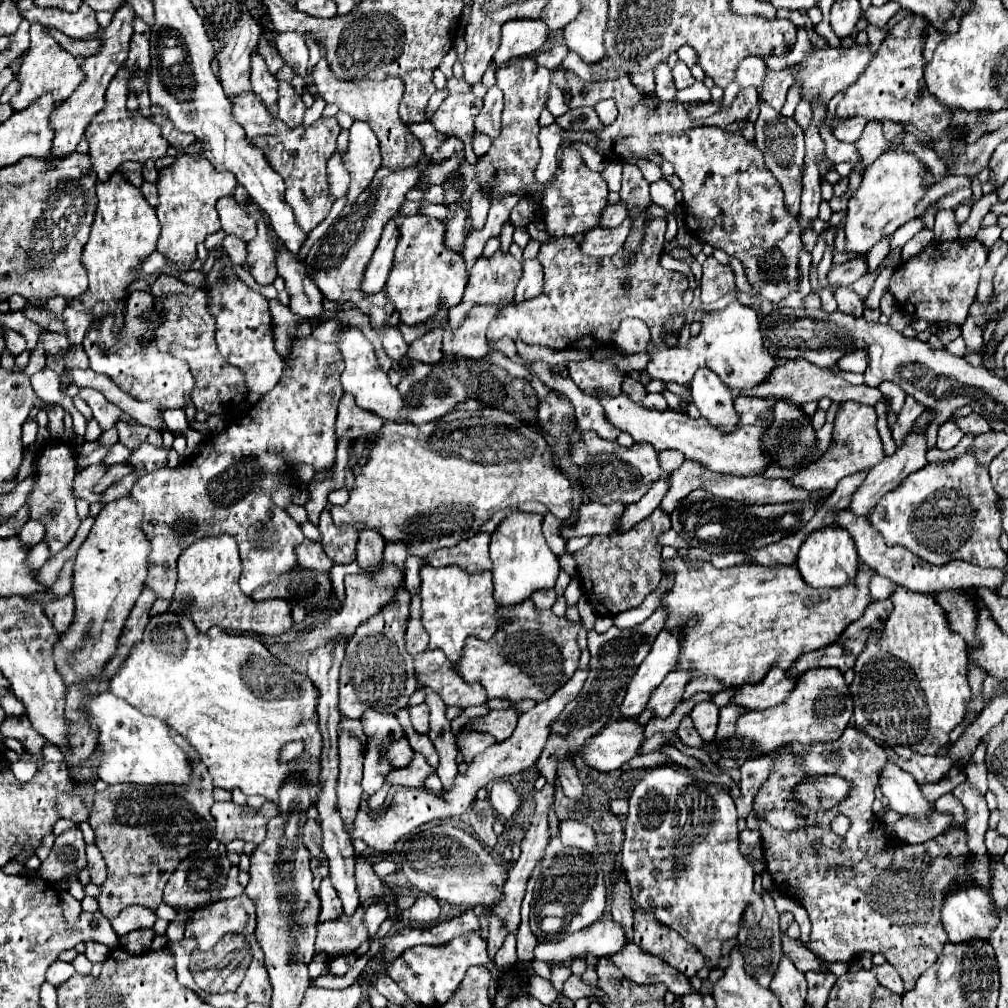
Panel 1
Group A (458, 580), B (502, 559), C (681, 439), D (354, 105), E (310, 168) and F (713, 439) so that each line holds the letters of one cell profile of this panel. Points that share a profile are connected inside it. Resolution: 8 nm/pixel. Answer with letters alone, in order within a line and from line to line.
A
B
C F
D
E

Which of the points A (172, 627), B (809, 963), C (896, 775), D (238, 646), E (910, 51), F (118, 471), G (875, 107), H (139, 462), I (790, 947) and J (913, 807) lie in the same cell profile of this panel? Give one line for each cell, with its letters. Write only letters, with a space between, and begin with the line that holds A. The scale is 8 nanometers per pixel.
A D
B I
C J
E G
F
H

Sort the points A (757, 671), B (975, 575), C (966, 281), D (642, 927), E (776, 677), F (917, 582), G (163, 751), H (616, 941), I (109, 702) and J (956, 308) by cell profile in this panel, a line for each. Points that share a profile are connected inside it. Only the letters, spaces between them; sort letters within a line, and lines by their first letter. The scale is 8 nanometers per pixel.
A
B F
C J
D
E
G I
H

